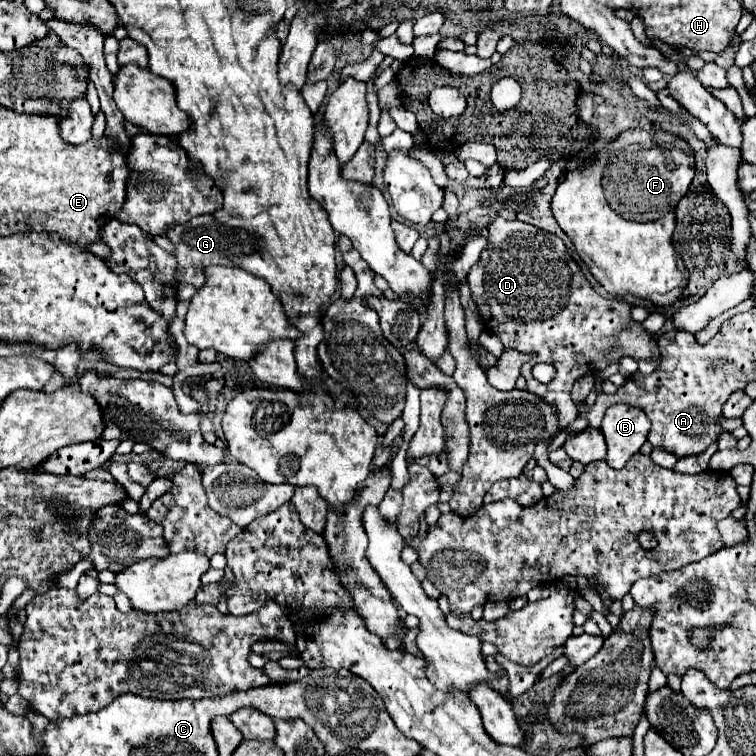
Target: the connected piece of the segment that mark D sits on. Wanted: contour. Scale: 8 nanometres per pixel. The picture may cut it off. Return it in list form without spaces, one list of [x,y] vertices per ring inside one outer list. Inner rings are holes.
[[[496,217],[496,219],[490,221],[490,225],[488,225],[488,237],[486,237],[486,239],[488,239],[488,245],[484,247],[486,251],[482,251],[478,263],[472,267],[472,271],[470,271],[470,275],[468,275],[468,285],[470,285],[470,291],[472,291],[472,299],[474,299],[476,307],[478,307],[478,313],[480,313],[480,317],[482,317],[484,325],[486,325],[488,329],[492,329],[494,333],[498,331],[496,335],[502,339],[504,347],[508,347],[508,349],[516,349],[516,351],[520,351],[520,353],[528,353],[528,355],[532,355],[532,359],[522,367],[522,375],[526,377],[528,391],[532,391],[532,393],[536,393],[538,397],[542,397],[544,401],[556,405],[556,409],[558,409],[558,417],[560,417],[560,423],[566,425],[566,423],[572,423],[572,421],[578,417],[578,409],[576,409],[576,405],[574,405],[572,399],[570,399],[572,385],[574,385],[574,381],[576,381],[578,377],[582,377],[582,375],[586,375],[586,373],[596,375],[596,373],[600,373],[600,371],[606,367],[608,361],[612,361],[612,359],[622,359],[622,357],[626,357],[626,355],[634,357],[636,361],[638,361],[638,359],[660,359],[658,343],[656,343],[654,335],[646,333],[646,331],[642,329],[640,323],[636,323],[636,321],[630,319],[630,305],[628,305],[626,301],[622,301],[622,299],[606,299],[606,297],[600,297],[600,295],[590,287],[590,283],[586,281],[584,273],[580,271],[580,267],[576,265],[576,261],[574,261],[574,259],[570,257],[570,253],[566,251],[566,245],[564,245],[562,239],[558,239],[556,235],[546,233],[546,231],[534,227],[534,225],[522,223],[522,221],[508,221],[508,219],[502,219],[502,217]],[[536,363],[550,363],[550,365],[556,367],[556,377],[554,377],[548,385],[542,385],[542,383],[538,383],[538,381],[532,377],[532,367],[534,367]]]

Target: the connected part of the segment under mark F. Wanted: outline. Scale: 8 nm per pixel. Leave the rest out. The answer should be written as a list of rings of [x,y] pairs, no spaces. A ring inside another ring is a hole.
[[[634,131],[608,143],[600,157],[582,171],[568,173],[552,201],[552,213],[560,229],[570,237],[582,261],[610,295],[634,295],[658,307],[670,307],[682,293],[672,293],[686,283],[686,267],[672,245],[676,225],[674,209],[694,179],[694,157],[672,145],[664,145],[666,157],[648,157],[648,143],[636,143]]]

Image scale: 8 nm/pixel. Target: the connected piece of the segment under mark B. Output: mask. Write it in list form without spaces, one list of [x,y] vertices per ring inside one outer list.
[[[612,405],[602,419],[600,431],[608,445],[606,463],[612,469],[620,469],[646,443],[650,419],[638,407]]]

